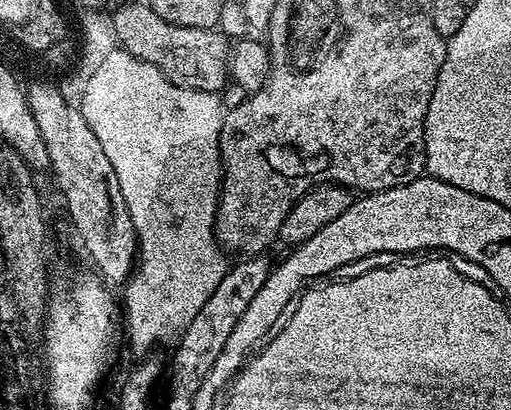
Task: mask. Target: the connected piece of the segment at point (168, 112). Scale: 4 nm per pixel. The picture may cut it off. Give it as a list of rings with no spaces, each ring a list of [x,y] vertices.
[[[89,38],[85,44],[85,54],[81,58],[79,70],[75,76],[71,76],[65,84],[63,97],[66,102],[71,102],[73,106],[79,108],[83,117],[87,118],[87,124],[91,126],[92,133],[99,138],[99,143],[103,146],[103,151],[107,154],[108,161],[111,162],[112,169],[119,182],[119,189],[122,190],[123,202],[130,212],[131,220],[134,222],[135,234],[137,235],[137,251],[139,259],[135,264],[135,271],[124,285],[125,304],[123,300],[123,324],[129,327],[129,344],[133,347],[133,352],[137,358],[145,358],[150,355],[156,340],[161,340],[164,336],[180,333],[199,314],[203,307],[203,302],[215,294],[215,286],[223,282],[223,274],[227,267],[225,261],[226,253],[220,244],[217,243],[217,236],[213,233],[215,218],[217,217],[217,198],[221,195],[221,151],[219,150],[219,138],[221,137],[221,127],[225,121],[225,112],[223,105],[216,95],[208,92],[200,92],[194,88],[184,88],[182,84],[173,84],[167,77],[158,73],[157,67],[151,62],[135,58],[125,48],[113,46],[110,54],[103,54],[103,50]]]

